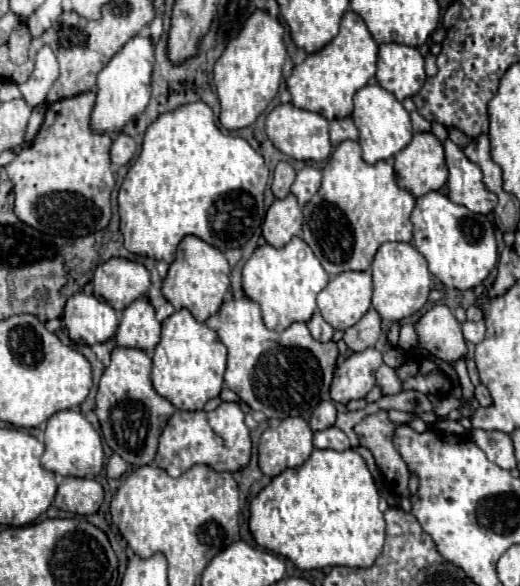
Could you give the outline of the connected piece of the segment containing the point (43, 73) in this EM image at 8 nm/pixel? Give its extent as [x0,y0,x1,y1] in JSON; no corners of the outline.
[19,47,59,107]

